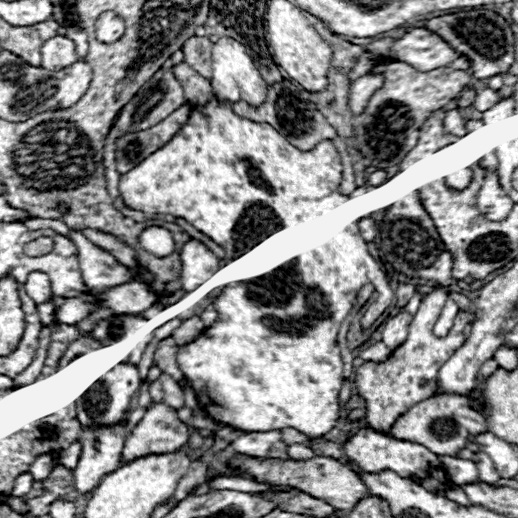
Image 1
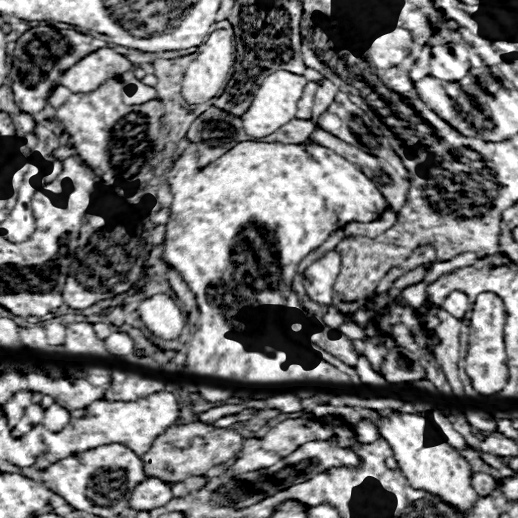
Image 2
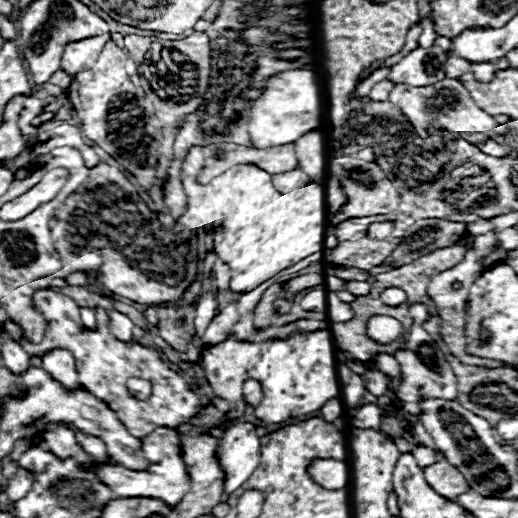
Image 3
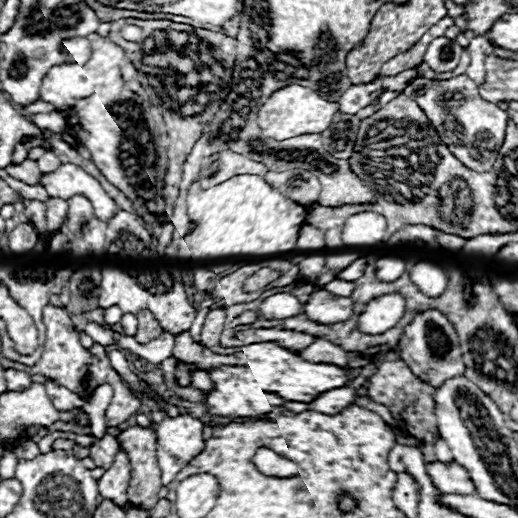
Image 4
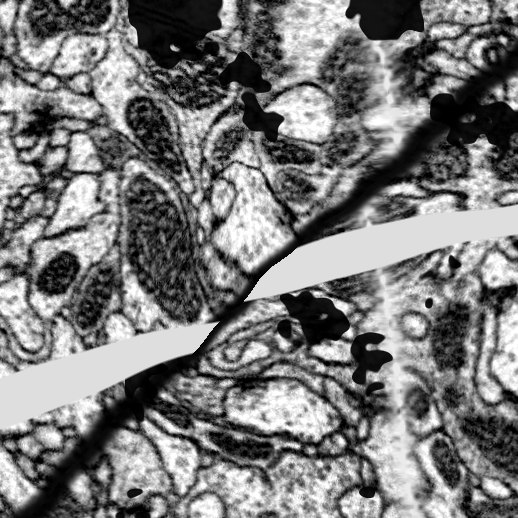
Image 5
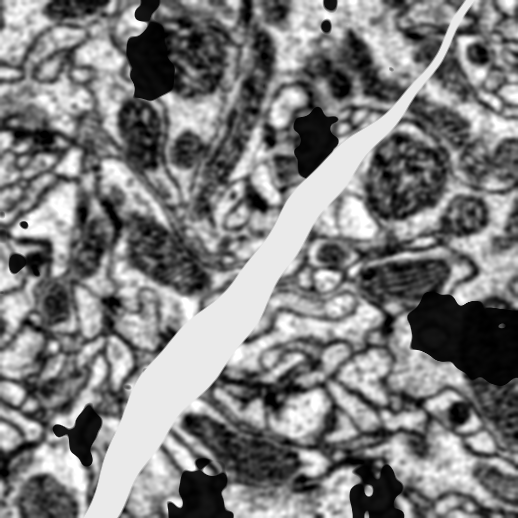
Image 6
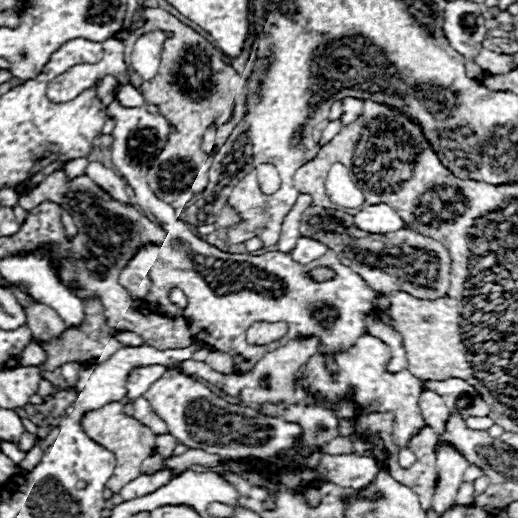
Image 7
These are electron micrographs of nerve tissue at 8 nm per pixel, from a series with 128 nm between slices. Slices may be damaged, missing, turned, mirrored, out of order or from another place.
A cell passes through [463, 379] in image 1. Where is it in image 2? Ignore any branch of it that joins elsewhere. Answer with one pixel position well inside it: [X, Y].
[4, 329]

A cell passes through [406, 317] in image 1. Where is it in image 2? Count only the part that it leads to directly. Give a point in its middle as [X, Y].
[120, 344]

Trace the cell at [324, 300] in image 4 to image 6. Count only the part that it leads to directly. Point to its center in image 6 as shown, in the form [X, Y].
[365, 374]

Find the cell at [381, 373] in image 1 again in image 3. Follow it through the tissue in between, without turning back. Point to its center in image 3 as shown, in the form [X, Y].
[102, 359]

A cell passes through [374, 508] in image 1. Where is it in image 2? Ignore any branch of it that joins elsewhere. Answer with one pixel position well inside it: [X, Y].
[152, 493]

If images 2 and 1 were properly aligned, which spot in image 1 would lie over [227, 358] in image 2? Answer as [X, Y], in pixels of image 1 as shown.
[305, 363]

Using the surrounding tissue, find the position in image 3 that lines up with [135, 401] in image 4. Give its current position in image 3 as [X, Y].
[173, 407]

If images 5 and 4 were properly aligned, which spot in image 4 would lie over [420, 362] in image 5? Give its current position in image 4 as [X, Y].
[443, 316]

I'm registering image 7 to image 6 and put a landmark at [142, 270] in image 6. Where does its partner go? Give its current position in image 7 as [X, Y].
[158, 268]

